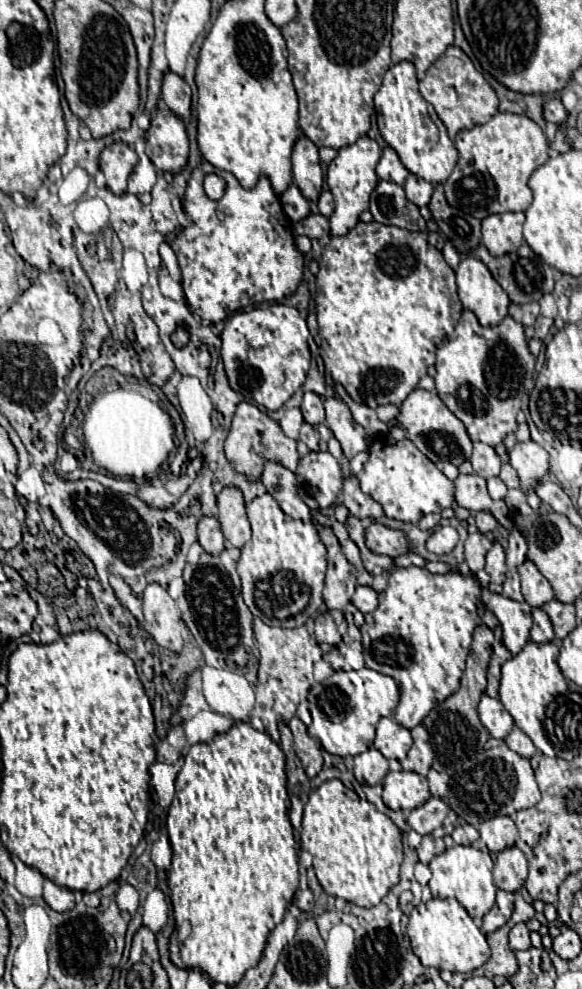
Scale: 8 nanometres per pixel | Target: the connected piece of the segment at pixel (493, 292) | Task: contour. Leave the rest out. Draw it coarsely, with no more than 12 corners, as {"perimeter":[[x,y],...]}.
{"perimeter":[[477,257],[461,259],[459,299],[481,325],[497,325],[509,297]]}

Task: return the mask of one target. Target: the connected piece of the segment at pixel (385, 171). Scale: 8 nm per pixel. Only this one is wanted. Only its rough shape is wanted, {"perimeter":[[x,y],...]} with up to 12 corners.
{"perimeter":[[385,147],[377,163],[379,179],[403,185],[409,171],[395,149]]}

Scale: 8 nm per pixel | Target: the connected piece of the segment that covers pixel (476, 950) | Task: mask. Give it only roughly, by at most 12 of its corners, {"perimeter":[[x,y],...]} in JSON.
{"perimeter":[[429,899],[409,915],[425,967],[471,973],[491,957],[457,899]]}

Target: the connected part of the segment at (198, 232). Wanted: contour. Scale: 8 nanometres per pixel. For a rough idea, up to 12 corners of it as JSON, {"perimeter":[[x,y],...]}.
{"perimeter":[[193,169],[171,243],[187,305],[219,323],[281,301],[303,253],[269,179]]}

